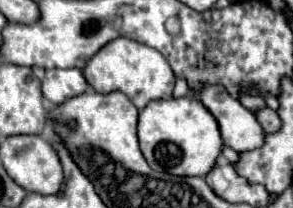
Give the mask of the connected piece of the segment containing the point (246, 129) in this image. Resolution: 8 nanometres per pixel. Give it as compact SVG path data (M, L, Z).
M203 85L203 89L199 89L199 93L191 93L191 97L197 97L217 119L225 145L233 147L237 153L263 145L265 133L255 115L231 97L223 85Z

